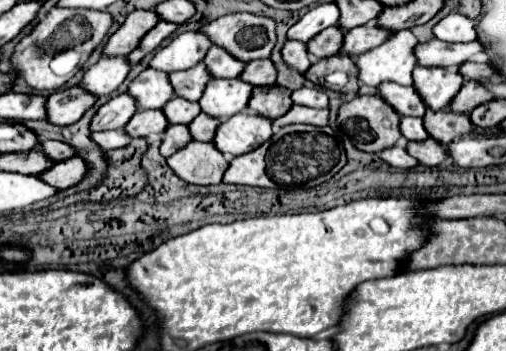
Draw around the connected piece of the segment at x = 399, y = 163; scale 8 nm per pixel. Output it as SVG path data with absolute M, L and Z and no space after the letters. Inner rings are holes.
M395 144L393 148L387 148L379 154L387 164L401 168L401 170L411 170L417 166L417 160L413 160L413 156L409 156L409 152L405 152L405 144Z

